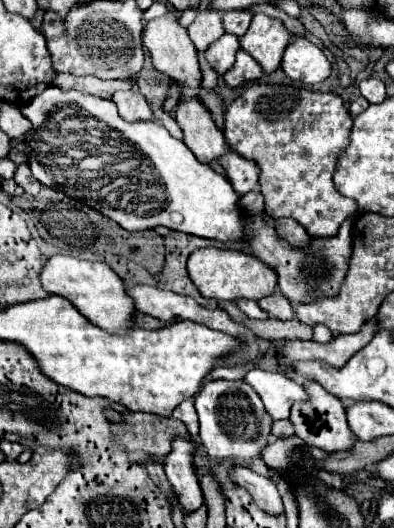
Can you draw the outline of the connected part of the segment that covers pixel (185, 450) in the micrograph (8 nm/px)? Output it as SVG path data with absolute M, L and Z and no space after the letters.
M177 437L173 441L171 453L163 459L167 479L175 489L175 493L179 495L179 501L185 507L185 511L195 511L203 505L203 493L201 493L201 487L195 475L195 463L193 463L195 447L197 447L195 441Z

